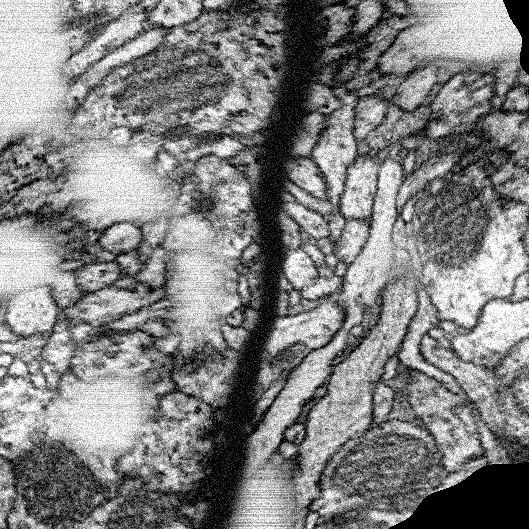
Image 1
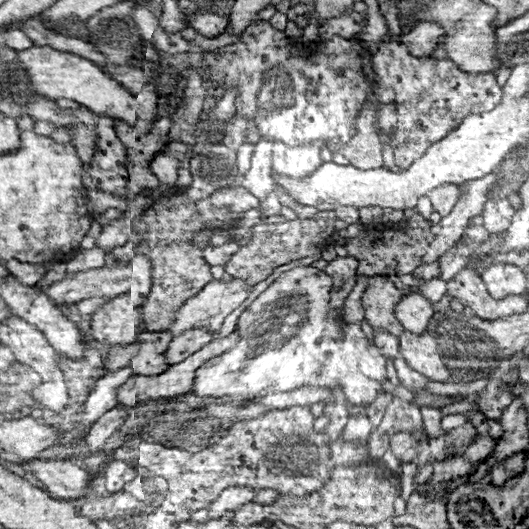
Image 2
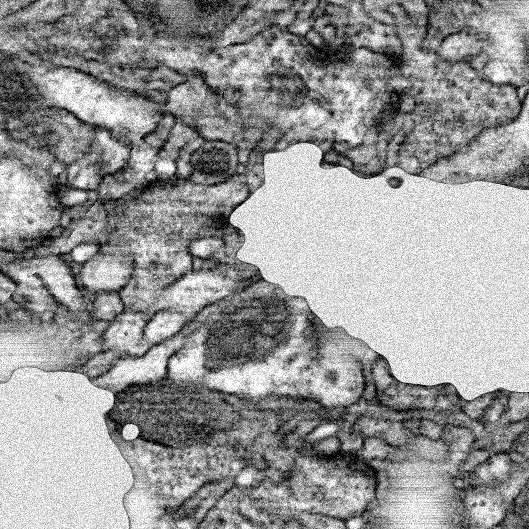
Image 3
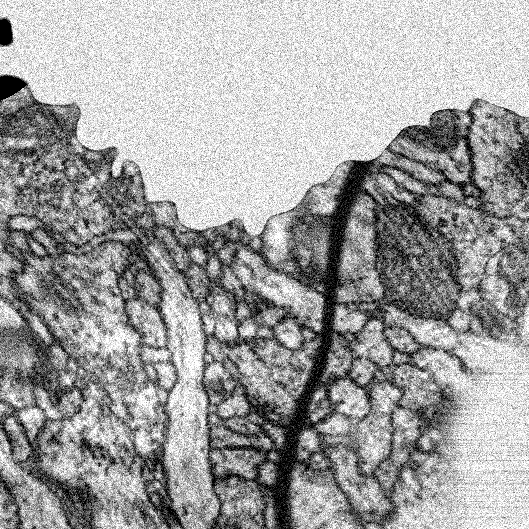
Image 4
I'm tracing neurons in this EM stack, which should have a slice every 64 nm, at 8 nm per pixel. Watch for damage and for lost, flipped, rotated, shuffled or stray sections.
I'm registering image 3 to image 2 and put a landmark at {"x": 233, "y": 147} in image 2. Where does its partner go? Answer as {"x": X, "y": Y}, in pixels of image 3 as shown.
{"x": 233, "y": 143}

